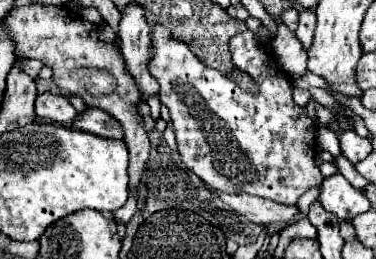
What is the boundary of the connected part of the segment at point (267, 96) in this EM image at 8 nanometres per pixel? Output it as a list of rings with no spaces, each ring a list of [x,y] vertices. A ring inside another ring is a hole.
[[[158,24],[152,28],[150,74],[154,74],[154,78],[162,86],[160,102],[170,110],[182,162],[212,190],[220,190],[226,194],[254,194],[286,206],[296,204],[308,188],[318,186],[324,180],[314,162],[316,122],[306,116],[306,108],[294,104],[292,82],[288,80],[286,72],[278,68],[274,58],[260,44],[256,44],[250,30],[230,40],[230,52],[232,64],[258,80],[258,94],[242,90],[224,72],[202,64],[190,52],[188,44],[172,40],[170,32],[164,26]]]

